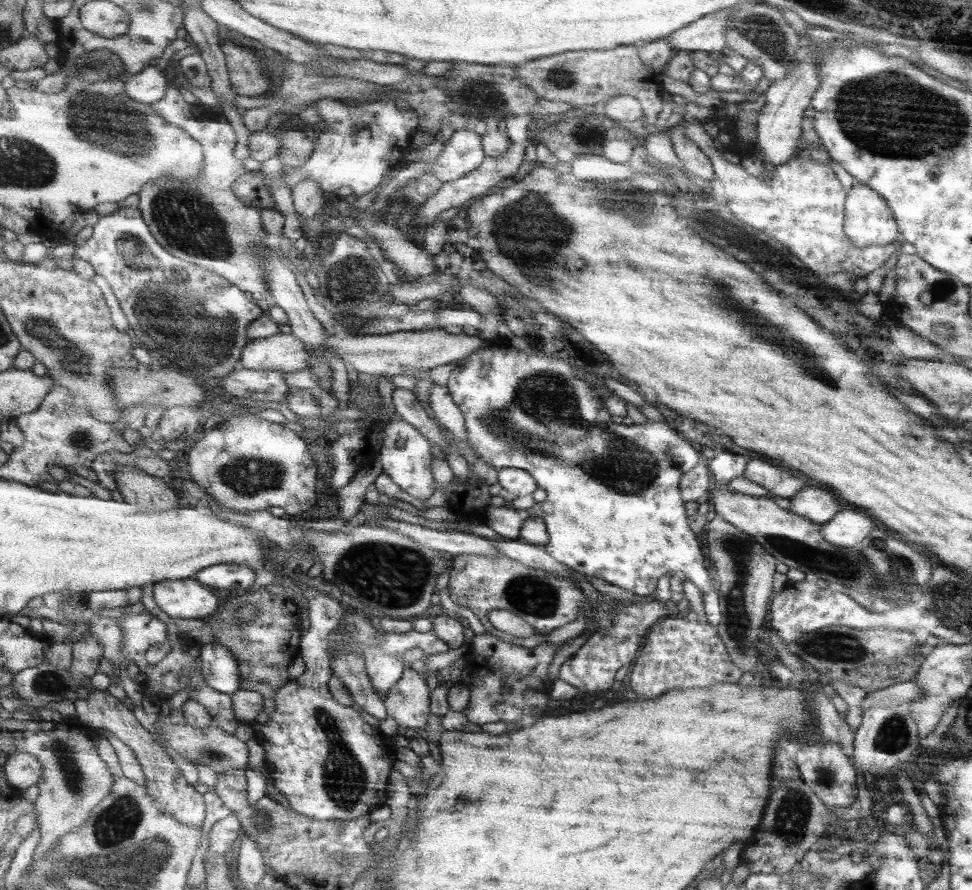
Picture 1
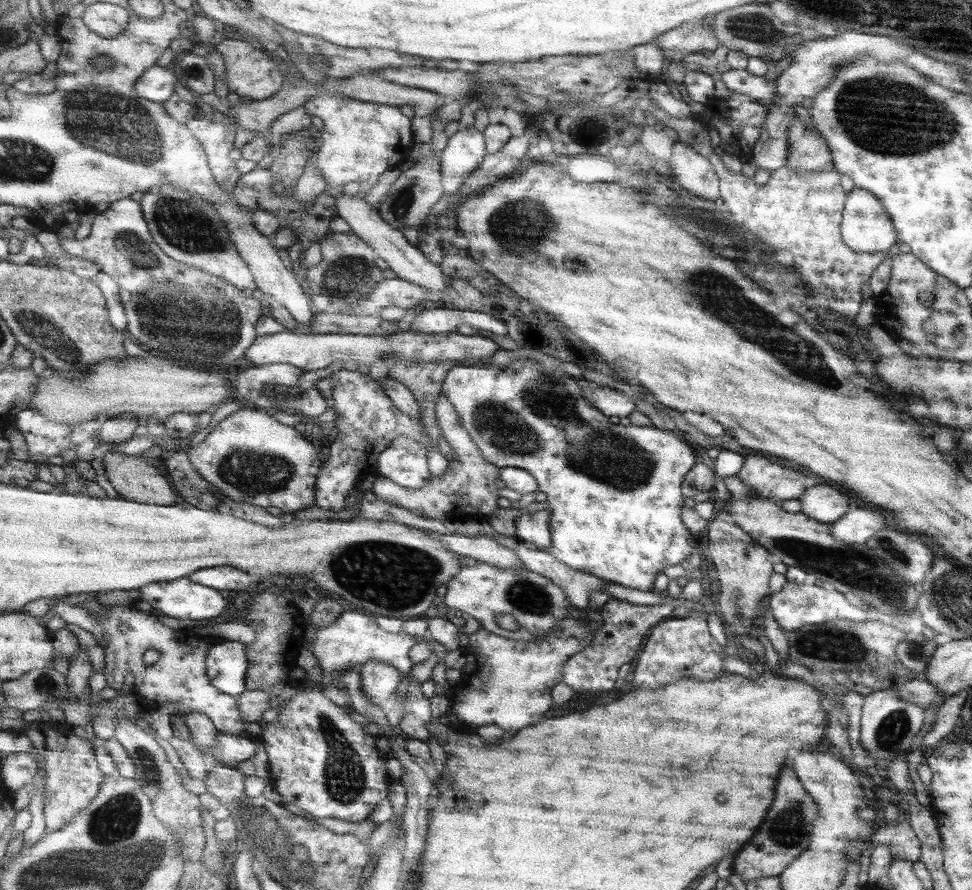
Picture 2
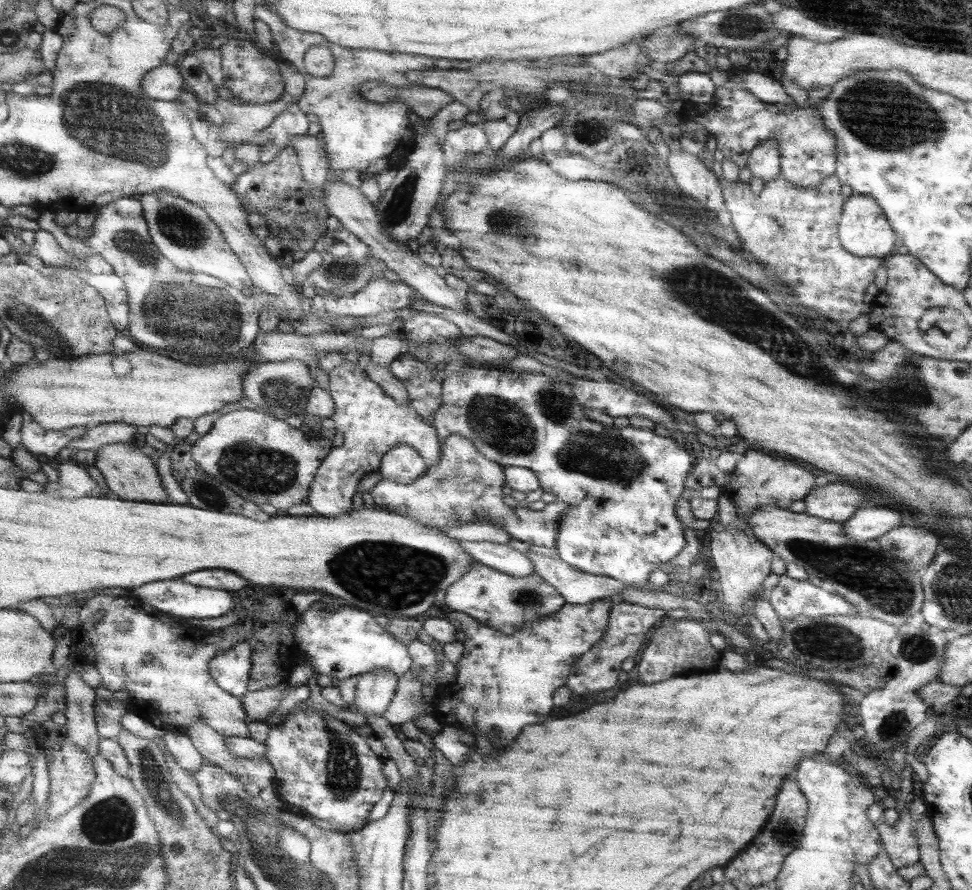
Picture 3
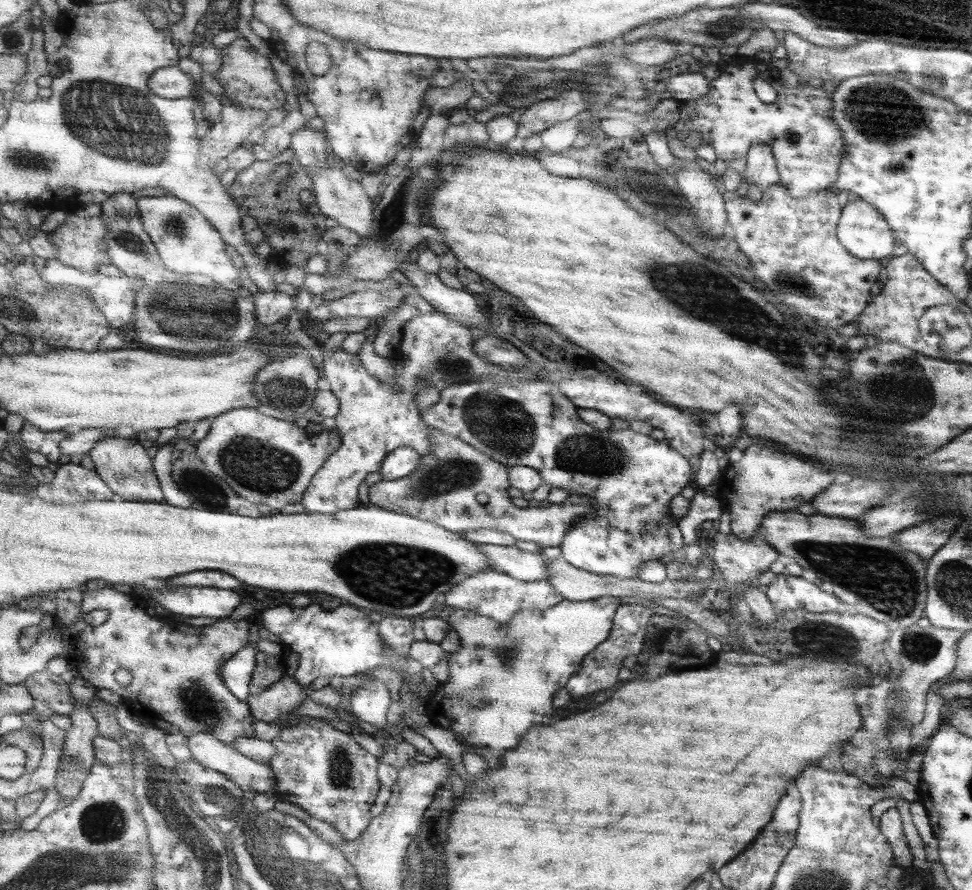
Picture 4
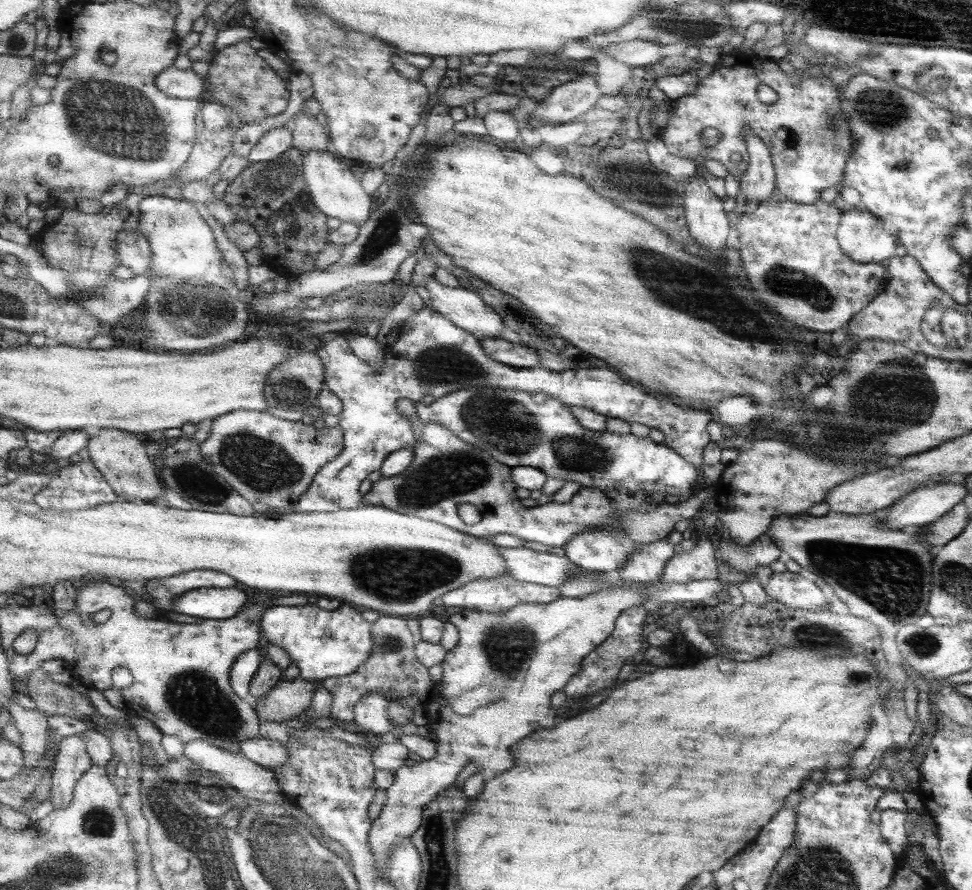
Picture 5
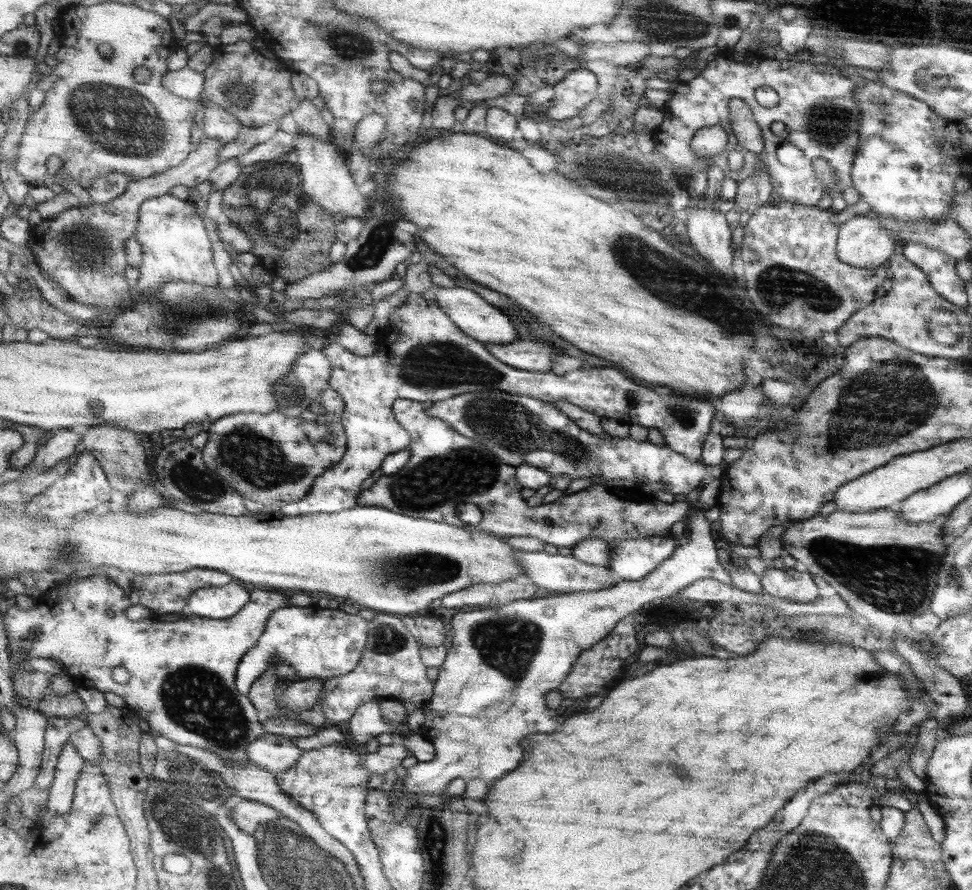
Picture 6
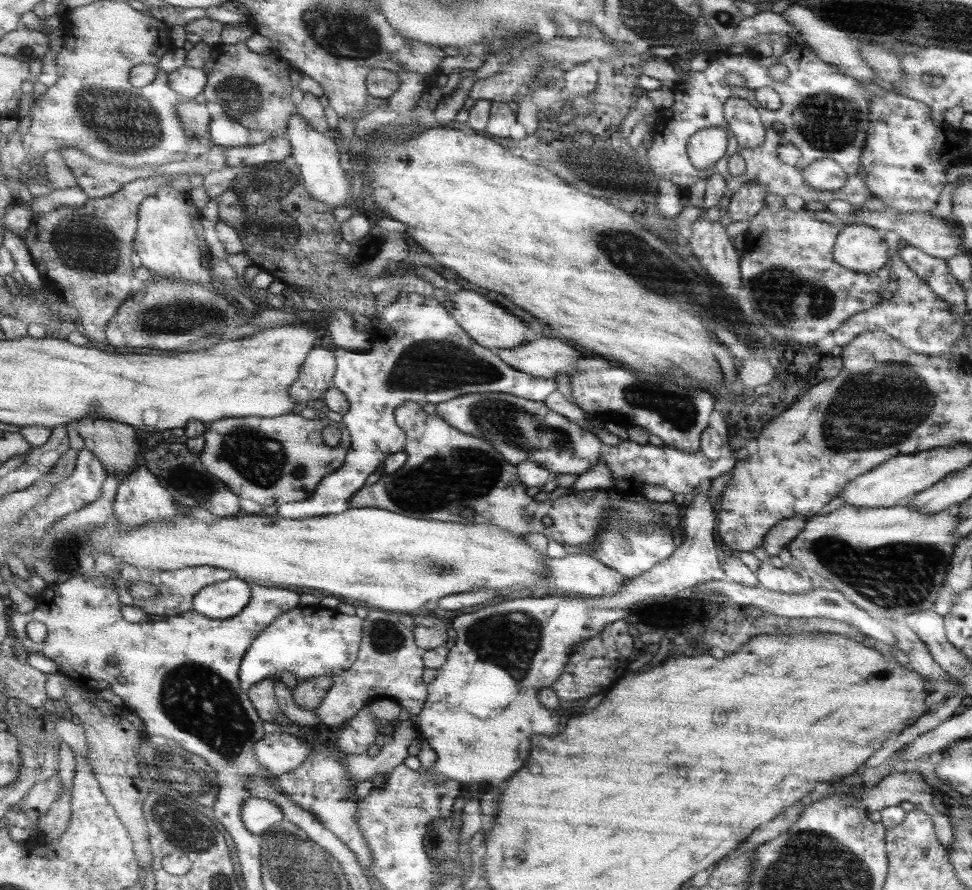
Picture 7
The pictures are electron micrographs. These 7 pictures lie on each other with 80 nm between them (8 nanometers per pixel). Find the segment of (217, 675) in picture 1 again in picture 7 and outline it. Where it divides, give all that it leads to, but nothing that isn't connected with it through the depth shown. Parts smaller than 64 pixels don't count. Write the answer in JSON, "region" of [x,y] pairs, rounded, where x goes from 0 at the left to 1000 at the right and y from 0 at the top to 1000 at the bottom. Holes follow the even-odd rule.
{"region":[[[328,679],[309,680],[280,699],[267,716],[264,716],[259,728],[252,735],[248,751],[247,765],[252,775],[275,762],[286,762],[288,757],[301,757],[306,764],[328,761],[344,761],[354,756],[364,747],[370,735],[371,722],[376,715],[376,699],[366,691],[353,690],[347,683],[335,684]]]}

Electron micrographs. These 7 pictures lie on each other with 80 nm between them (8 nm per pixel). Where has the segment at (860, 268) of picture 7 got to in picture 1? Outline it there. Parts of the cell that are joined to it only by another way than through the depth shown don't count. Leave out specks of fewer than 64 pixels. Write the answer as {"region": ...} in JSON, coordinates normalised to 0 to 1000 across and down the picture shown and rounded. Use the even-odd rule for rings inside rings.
{"region":[[[879,203],[877,210],[871,213],[868,225],[866,258],[877,276],[910,276],[924,272],[923,255],[910,226],[893,209]]]}

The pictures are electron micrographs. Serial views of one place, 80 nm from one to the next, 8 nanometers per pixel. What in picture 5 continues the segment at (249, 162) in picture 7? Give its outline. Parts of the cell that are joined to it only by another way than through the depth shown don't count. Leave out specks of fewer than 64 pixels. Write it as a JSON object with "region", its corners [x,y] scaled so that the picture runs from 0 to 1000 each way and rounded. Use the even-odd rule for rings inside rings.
{"region":[[[287,143],[273,149],[266,162],[260,166],[256,182],[275,182],[285,179],[301,166],[302,151],[297,143]]]}

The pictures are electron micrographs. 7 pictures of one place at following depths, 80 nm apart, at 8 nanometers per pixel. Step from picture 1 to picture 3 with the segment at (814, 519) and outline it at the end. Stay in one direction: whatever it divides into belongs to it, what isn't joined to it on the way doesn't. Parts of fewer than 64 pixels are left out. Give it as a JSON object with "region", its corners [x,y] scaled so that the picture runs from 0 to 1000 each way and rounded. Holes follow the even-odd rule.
{"region":[[[851,544],[838,548],[827,560],[828,578],[855,587],[867,587],[892,562],[888,548],[876,544]]]}

